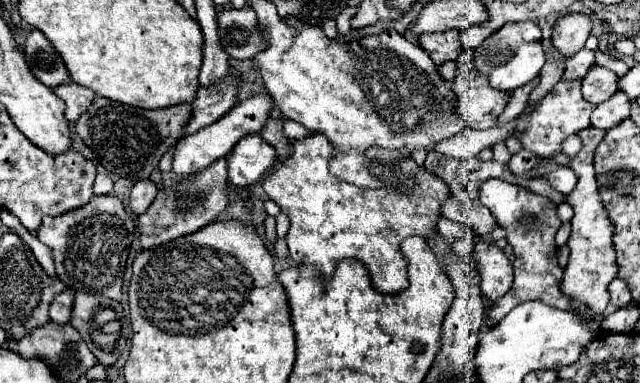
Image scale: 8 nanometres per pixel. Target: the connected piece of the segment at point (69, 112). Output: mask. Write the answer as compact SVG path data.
M61 84L53 88L53 92L65 102L65 118L69 122L75 122L95 98L95 94L89 88L79 84Z

